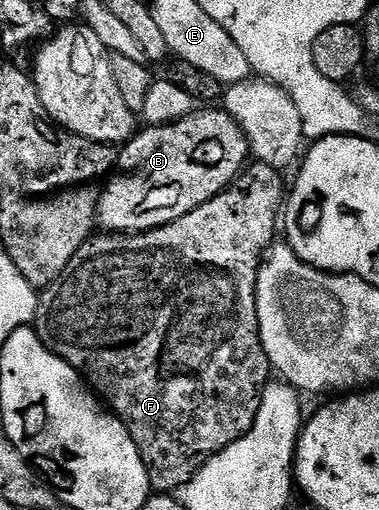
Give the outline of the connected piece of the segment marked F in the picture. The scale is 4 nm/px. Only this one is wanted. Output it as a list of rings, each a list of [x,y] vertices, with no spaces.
[[[253,162],[221,195],[216,195],[198,209],[178,217],[178,221],[143,233],[97,234],[82,244],[78,253],[74,253],[70,265],[66,265],[60,274],[60,279],[39,292],[34,324],[36,336],[44,342],[48,350],[65,359],[80,374],[81,379],[87,382],[89,388],[107,404],[112,414],[119,417],[122,425],[126,425],[134,445],[138,445],[138,453],[148,474],[147,486],[153,487],[153,492],[179,492],[180,487],[189,483],[206,465],[206,461],[241,439],[254,425],[260,408],[260,398],[270,382],[270,364],[258,329],[256,278],[260,276],[260,264],[265,251],[277,238],[278,224],[282,219],[281,211],[286,203],[286,187],[284,191],[284,179],[280,175],[283,174],[277,168]]]

